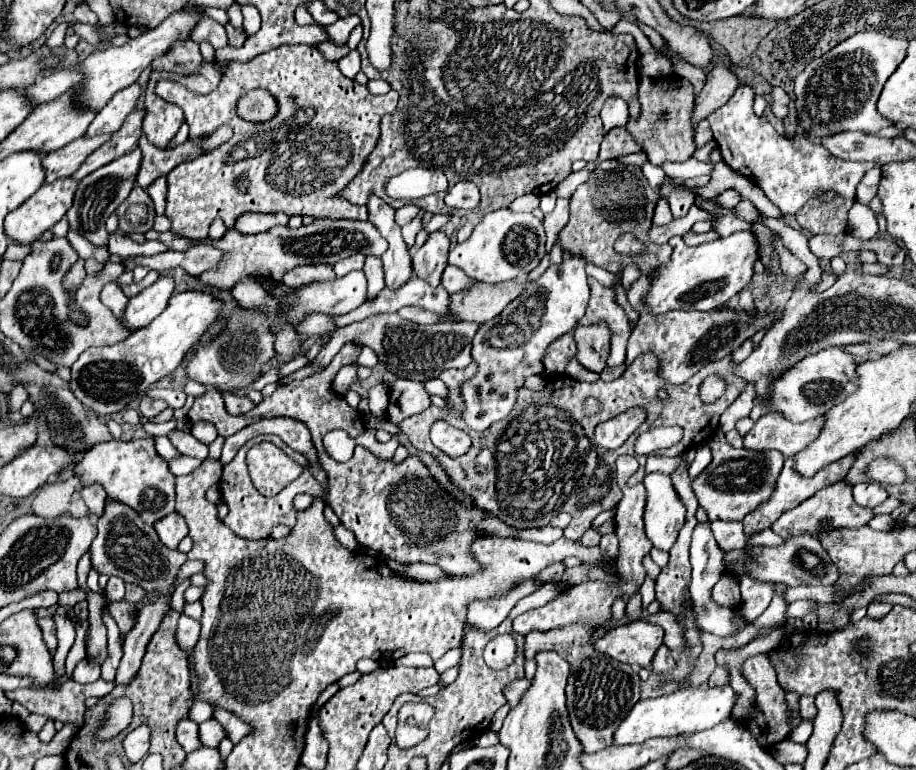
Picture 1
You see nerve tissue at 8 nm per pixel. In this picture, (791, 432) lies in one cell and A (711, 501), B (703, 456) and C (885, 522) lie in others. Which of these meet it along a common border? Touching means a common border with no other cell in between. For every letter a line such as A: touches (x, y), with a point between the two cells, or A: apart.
A: touches (766, 449)
B: apart
C: apart

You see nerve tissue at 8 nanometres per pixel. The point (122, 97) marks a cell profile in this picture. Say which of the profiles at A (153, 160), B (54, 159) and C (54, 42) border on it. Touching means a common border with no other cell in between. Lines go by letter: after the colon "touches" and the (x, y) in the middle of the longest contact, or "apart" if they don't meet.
A: apart
B: touches (97, 134)
C: apart

